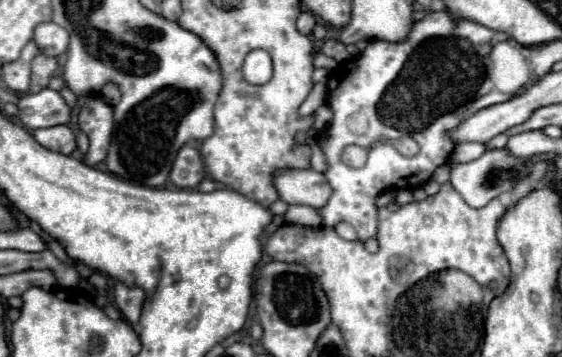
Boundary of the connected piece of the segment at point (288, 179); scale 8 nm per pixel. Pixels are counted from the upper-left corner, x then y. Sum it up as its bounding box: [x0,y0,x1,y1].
[274,171,330,209]

